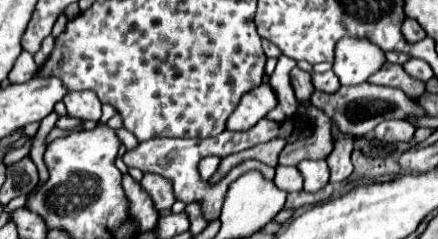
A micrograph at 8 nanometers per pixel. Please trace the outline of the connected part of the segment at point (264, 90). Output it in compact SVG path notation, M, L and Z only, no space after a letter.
M261 83L257 89L245 93L245 97L241 97L239 105L229 115L229 119L225 123L225 129L247 131L259 119L263 119L275 105L277 105L277 97L275 97L273 89L267 83Z

